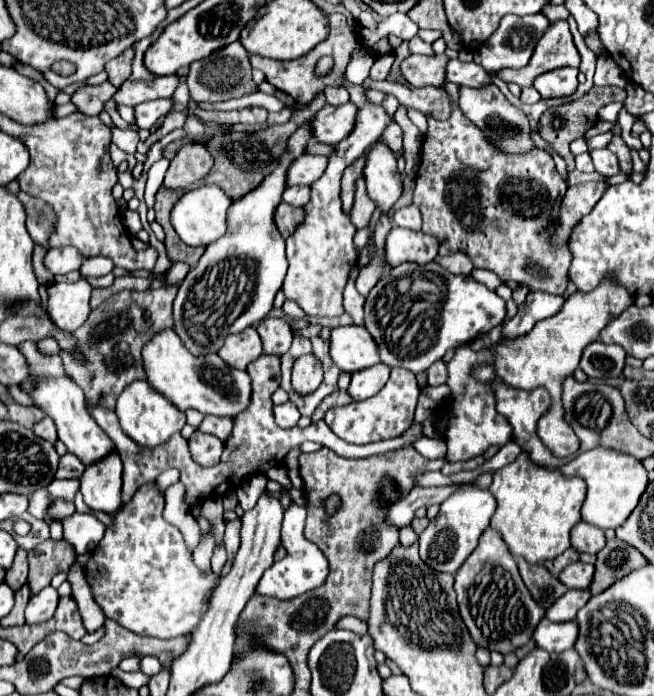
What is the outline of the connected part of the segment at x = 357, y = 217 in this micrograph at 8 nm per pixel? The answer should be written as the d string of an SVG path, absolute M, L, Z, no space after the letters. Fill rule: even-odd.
M359 179L357 191L355 191L355 205L351 209L351 223L357 229L367 229L373 211L375 211L375 203L371 203L371 199L365 191L365 179Z

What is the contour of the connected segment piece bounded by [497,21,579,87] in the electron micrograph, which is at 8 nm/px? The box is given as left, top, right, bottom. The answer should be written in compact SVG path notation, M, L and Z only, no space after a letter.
M555 21L539 43L523 69L503 69L497 71L497 77L505 83L517 83L519 87L533 85L533 79L545 71L559 67L579 67L579 53L573 45L573 37L569 33L567 21Z

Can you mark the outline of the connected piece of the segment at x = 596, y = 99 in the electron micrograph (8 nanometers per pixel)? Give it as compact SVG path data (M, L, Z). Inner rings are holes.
M593 87L585 97L577 99L577 101L571 101L571 103L563 103L559 107L551 107L543 113L541 121L539 121L539 135L565 159L567 163L567 169L575 169L575 163L571 163L571 151L569 151L569 143L577 137L583 137L587 133L589 127L595 125L597 121L597 111L607 105L607 103L613 103L613 101L621 101L623 103L625 99L625 91L623 89L617 89L617 87Z

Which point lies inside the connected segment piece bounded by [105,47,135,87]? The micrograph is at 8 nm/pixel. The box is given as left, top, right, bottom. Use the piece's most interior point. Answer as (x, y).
(118, 69)

